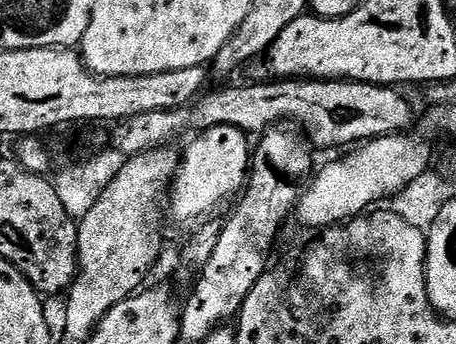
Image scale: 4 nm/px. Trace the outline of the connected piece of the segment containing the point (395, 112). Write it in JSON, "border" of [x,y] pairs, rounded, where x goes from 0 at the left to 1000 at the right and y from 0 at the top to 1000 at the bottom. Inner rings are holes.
{"border":[[[636,224],[625,235],[601,235],[610,241],[566,241],[561,247],[539,247],[535,253],[500,253],[496,259],[482,259],[478,265],[463,262],[461,267],[447,270],[434,285],[430,285],[423,297],[414,299],[412,308],[395,308],[388,311],[386,320],[342,320],[333,328],[311,328],[300,331],[298,340],[281,343],[252,360],[248,366],[246,387],[246,416],[243,424],[279,456],[289,451],[303,451],[307,442],[329,439],[333,430],[366,424],[375,419],[382,404],[425,381],[423,387],[441,387],[454,378],[461,378],[469,369],[518,369],[526,372],[531,381],[537,381],[542,390],[559,392],[577,390],[583,378],[590,378],[599,363],[618,363],[618,360],[636,360],[651,363],[667,384],[673,404],[680,407],[682,419],[691,430],[697,427],[759,427],[765,430],[770,422],[792,419],[796,410],[807,404],[831,404],[833,398],[842,398],[844,392],[879,392],[884,387],[897,384],[901,378],[899,369],[908,358],[908,323],[899,314],[899,299],[888,288],[886,279],[879,276],[879,262],[866,259],[862,253],[838,253],[831,241],[779,241],[774,235],[761,235],[754,230],[682,230],[678,224]]]}

